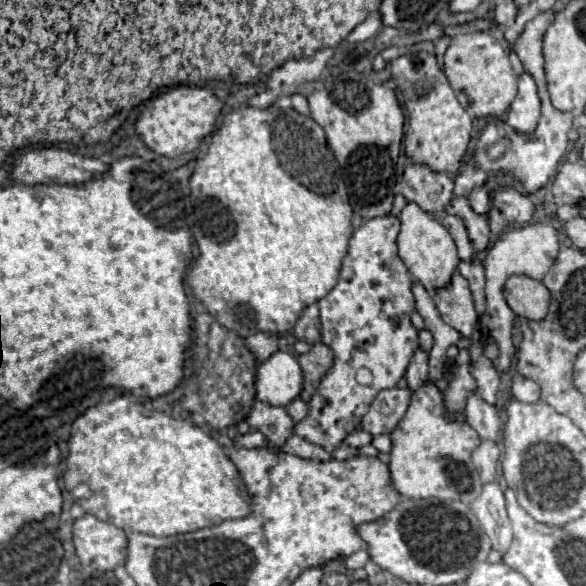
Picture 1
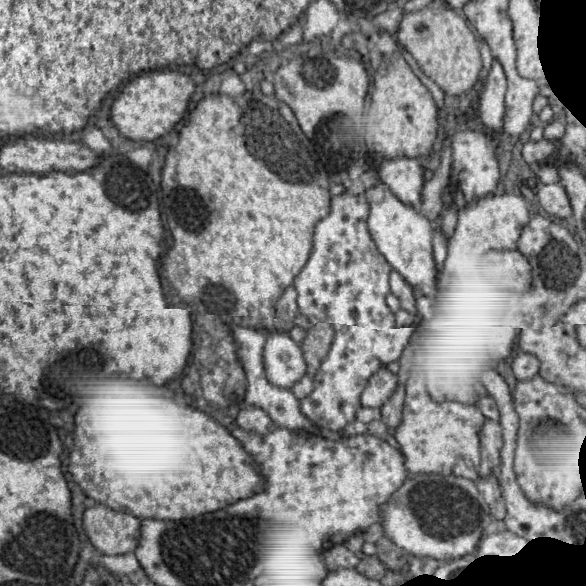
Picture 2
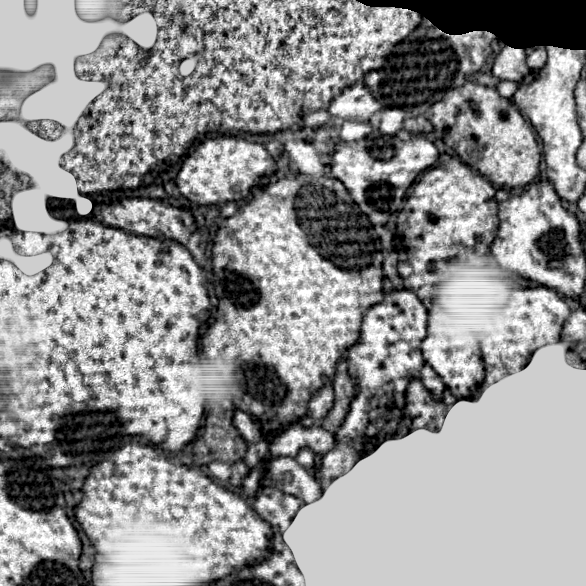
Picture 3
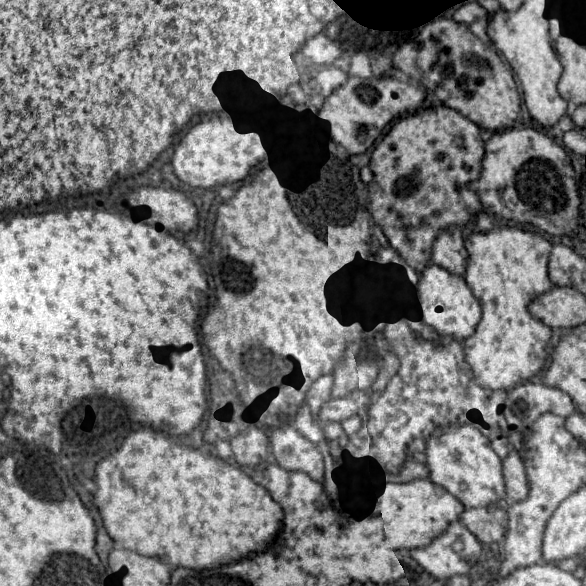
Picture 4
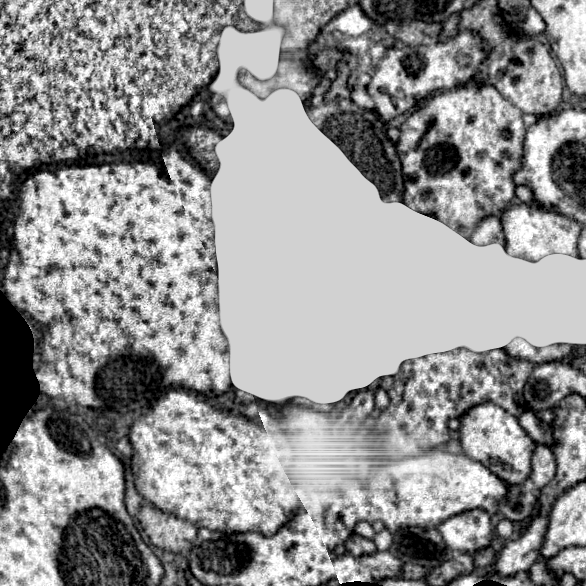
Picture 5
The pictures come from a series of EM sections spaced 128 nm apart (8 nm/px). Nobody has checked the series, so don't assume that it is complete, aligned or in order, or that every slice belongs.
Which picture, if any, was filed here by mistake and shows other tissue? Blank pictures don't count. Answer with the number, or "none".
none

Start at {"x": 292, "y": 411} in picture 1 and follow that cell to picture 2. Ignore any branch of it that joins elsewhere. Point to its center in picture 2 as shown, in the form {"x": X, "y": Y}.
{"x": 303, "y": 387}

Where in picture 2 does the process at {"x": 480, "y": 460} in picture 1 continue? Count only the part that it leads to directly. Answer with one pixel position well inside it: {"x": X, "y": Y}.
{"x": 491, "y": 435}

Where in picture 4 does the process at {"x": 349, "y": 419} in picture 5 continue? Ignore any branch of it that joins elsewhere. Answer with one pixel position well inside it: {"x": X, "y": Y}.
{"x": 361, "y": 447}

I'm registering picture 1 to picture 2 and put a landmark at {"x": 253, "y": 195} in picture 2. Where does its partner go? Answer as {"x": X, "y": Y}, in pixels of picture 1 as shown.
{"x": 284, "y": 218}

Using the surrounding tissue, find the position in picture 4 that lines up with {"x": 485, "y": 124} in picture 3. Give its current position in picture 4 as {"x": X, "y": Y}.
{"x": 461, "y": 60}

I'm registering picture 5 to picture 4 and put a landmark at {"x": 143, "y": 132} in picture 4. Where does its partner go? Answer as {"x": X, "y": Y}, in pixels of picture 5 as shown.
{"x": 176, "y": 62}

